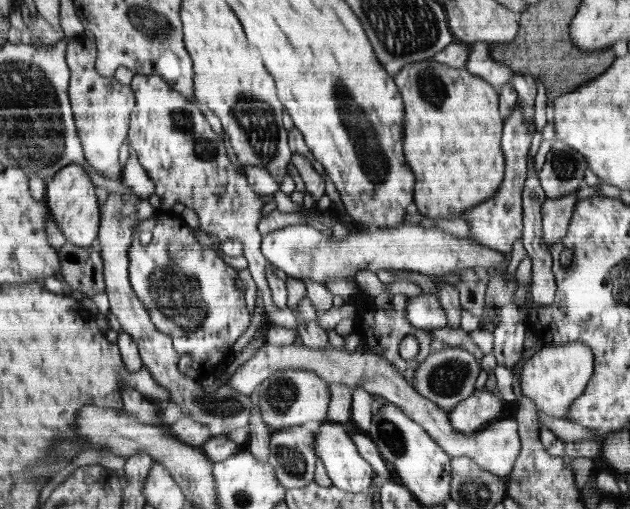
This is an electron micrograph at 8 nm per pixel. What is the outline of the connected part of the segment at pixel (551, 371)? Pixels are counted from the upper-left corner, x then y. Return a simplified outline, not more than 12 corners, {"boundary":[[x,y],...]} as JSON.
{"boundary":[[582,342],[543,346],[519,365],[537,411],[567,419],[594,373]]}

